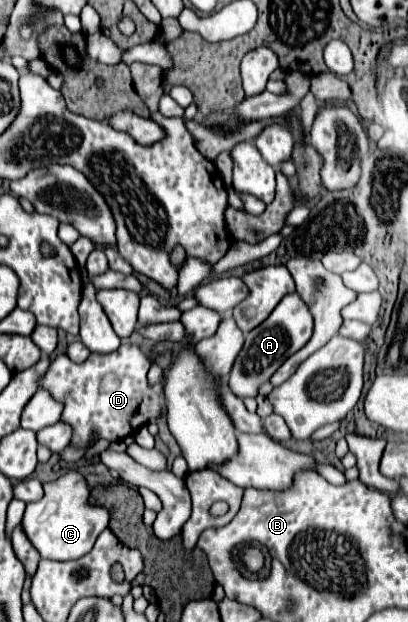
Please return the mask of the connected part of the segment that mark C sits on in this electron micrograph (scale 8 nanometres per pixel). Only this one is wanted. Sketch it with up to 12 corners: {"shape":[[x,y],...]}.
{"shape":[[76,471],[44,483],[22,529],[44,559],[86,555],[110,511]]}

